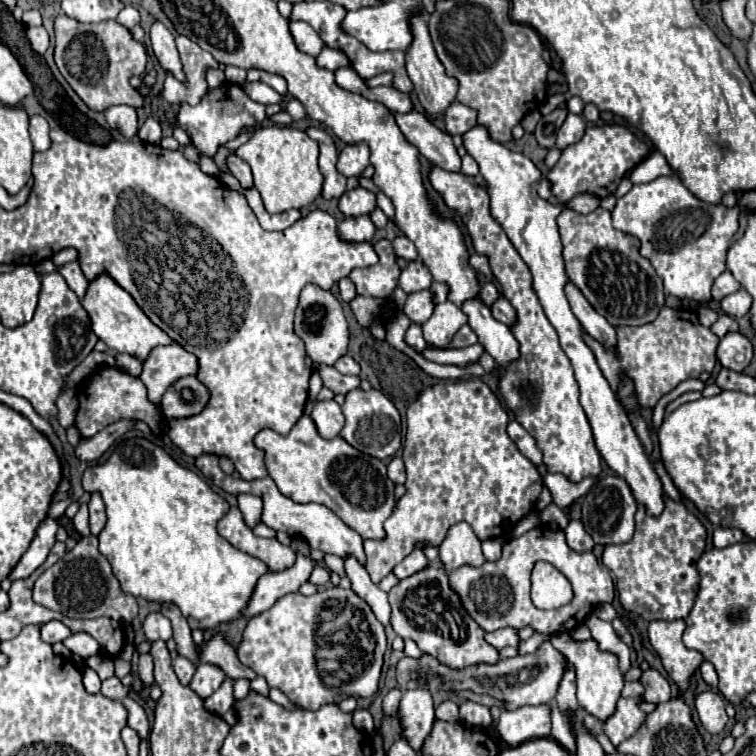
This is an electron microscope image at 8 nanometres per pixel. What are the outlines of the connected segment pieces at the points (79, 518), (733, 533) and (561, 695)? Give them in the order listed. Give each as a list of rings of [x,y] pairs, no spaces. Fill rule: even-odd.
[[[80,505],[80,511],[76,513],[76,517],[72,519],[76,531],[82,535],[82,537],[88,537],[90,535],[90,529],[88,529],[88,507],[86,505]]]
[[[716,527],[714,535],[712,535],[712,543],[714,547],[726,547],[726,545],[734,545],[738,541],[744,539],[744,533],[740,529],[724,529],[724,527]]]
[[[564,661],[564,675],[560,679],[560,685],[558,685],[558,693],[556,693],[556,701],[558,701],[558,707],[562,711],[568,711],[568,701],[576,701],[576,675],[574,675],[574,669],[568,661]]]

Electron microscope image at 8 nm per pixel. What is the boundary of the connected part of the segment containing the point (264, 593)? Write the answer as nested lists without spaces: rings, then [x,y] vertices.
[[[293,539],[290,547],[298,552],[296,563],[290,569],[284,569],[282,573],[262,575],[256,583],[256,589],[254,589],[246,609],[242,611],[242,617],[250,619],[252,615],[268,611],[278,599],[282,599],[288,593],[298,591],[300,585],[308,581],[312,567],[314,567],[314,561],[308,559],[310,547],[304,543],[304,540],[300,539]]]

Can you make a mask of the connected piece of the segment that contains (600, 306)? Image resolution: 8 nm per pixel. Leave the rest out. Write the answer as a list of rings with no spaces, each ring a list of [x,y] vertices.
[[[598,207],[588,215],[564,209],[558,219],[562,257],[568,279],[610,325],[644,325],[664,307],[662,279],[640,255],[640,241],[612,227],[610,211]]]

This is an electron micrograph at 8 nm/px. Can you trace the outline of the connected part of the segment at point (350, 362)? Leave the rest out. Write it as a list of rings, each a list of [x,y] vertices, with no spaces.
[[[348,355],[340,357],[340,359],[334,363],[334,367],[336,367],[340,373],[344,373],[344,375],[358,375],[358,373],[360,373],[358,363],[356,363],[352,357],[348,357]]]

